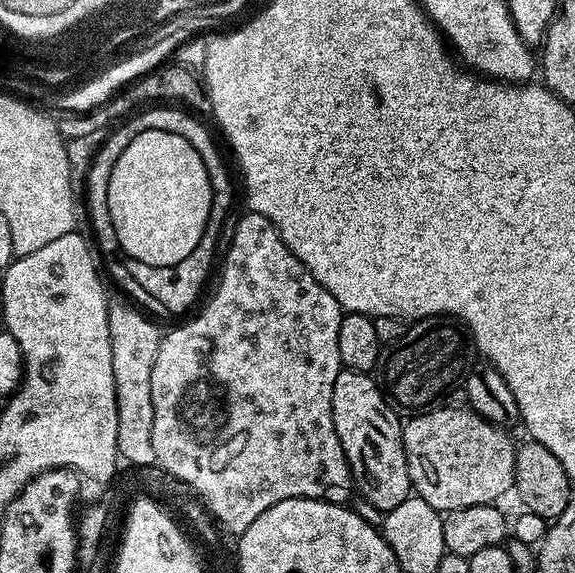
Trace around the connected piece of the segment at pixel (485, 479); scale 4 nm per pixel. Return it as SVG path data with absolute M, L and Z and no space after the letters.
M438 405L432 411L414 415L404 420L401 429L401 440L405 446L405 460L409 466L409 481L412 490L427 505L436 511L448 513L467 509L471 505L484 503L496 504L505 494L514 490L513 474L515 473L515 443L509 440L510 432L504 427L496 427L479 417L468 406L449 407Z

